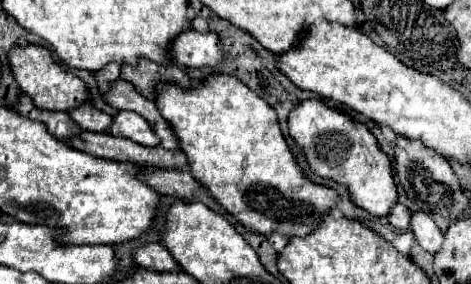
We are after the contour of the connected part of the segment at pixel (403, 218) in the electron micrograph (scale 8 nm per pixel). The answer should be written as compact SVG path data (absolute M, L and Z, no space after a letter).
M396 204L390 210L388 220L396 230L410 230L410 210L404 204Z

